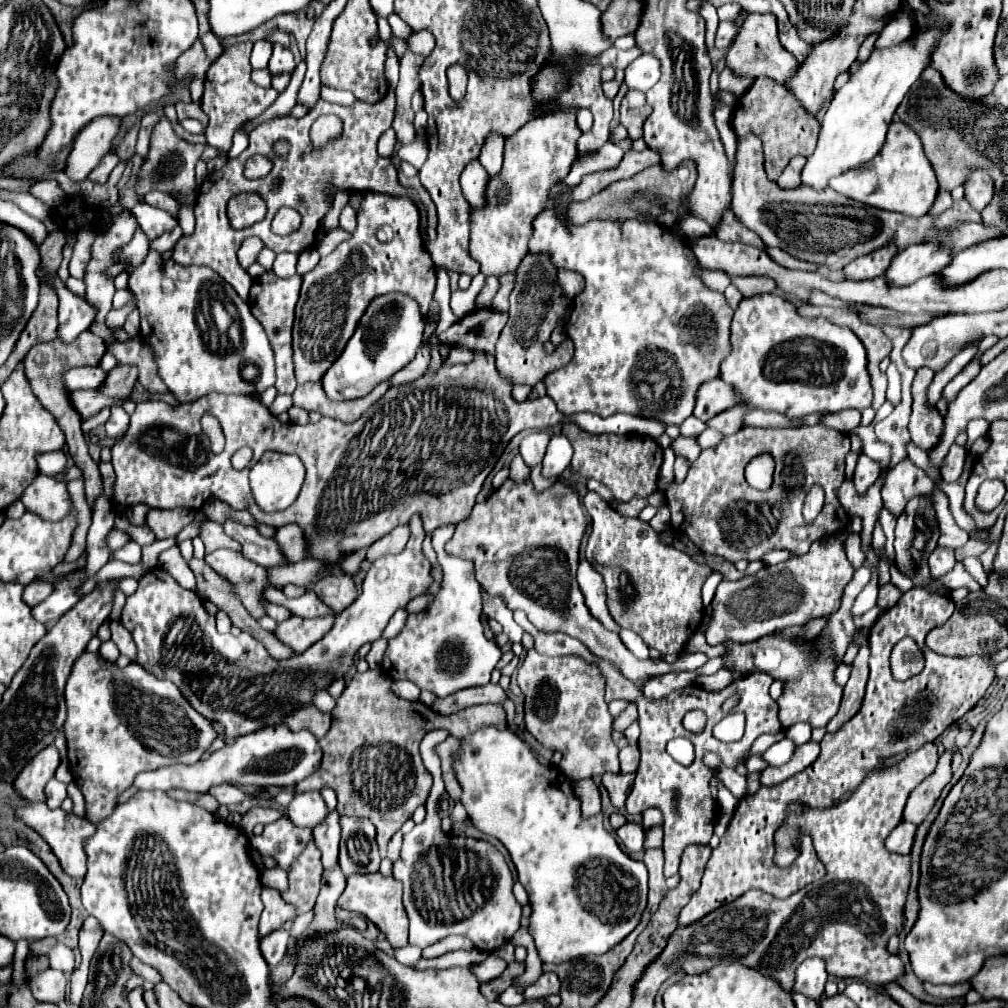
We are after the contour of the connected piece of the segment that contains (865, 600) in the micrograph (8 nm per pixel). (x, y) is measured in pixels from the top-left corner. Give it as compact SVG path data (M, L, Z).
M871 568L871 579L869 584L863 588L863 592L857 596L855 604L853 604L853 616L865 614L871 608L877 606L877 592L879 592L879 576L875 568Z

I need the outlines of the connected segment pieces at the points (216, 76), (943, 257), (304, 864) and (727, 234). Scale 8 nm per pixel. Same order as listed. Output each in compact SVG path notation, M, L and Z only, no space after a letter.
M251 42L235 44L223 50L223 54L209 66L205 76L205 94L201 98L201 108L211 118L211 146L223 152L231 148L231 138L235 130L243 122L259 116L277 98L277 90L261 88L251 80L249 54L251 54Z
M909 246L893 256L889 268L885 270L885 280L889 286L909 286L919 278L941 272L949 262L951 254L943 246Z
M313 842L301 852L297 862L293 862L289 870L289 890L283 894L283 898L297 906L299 914L311 910L315 906L315 898L321 890L321 854L317 854L317 848Z
M729 212L723 214L721 224L717 226L717 238L725 240L725 242L751 244L751 246L757 246L757 248L765 250L765 244L761 242L761 238L757 238L757 234L753 234L745 226L741 226L741 222L737 222L737 218L733 214L729 214Z

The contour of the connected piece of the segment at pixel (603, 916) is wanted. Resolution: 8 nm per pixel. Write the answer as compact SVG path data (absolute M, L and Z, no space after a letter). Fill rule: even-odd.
M485 728L477 734L471 734L469 738L463 740L463 748L461 748L461 756L459 756L459 762L455 764L455 772L457 772L457 778L461 782L461 788L463 788L463 794L461 794L461 804L467 808L467 814L469 818L473 820L473 826L477 826L481 832L489 834L489 836L495 836L499 838L505 848L509 850L515 866L517 866L517 874L519 874L519 882L525 886L527 894L529 894L529 902L531 902L531 924L529 924L529 934L533 936L535 940L535 946L539 950L539 956L543 962L553 962L553 964L561 964L561 962L567 962L569 958L577 958L577 956L585 956L585 954L605 954L609 952L615 944L619 944L627 934L631 934L635 930L635 926L639 924L641 920L641 914L645 912L647 908L647 894L649 894L649 872L645 868L643 862L637 862L633 860L629 854L625 854L621 850L621 846L617 844L617 840L603 828L603 818L601 814L589 818L589 820L583 820L581 818L581 810L579 810L579 800L575 798L573 794L573 784L569 782L569 778L565 778L557 768L551 768L551 766L543 766L539 764L539 760L533 756L533 752L527 748L527 744L515 736L513 732L509 730L495 730L495 728ZM581 876L583 876L583 892L587 894L587 898L595 898L597 900L591 900L593 906L597 906L599 910L597 912L591 912L589 906L585 906L585 902L581 900L581 892L579 892L579 884L581 884Z

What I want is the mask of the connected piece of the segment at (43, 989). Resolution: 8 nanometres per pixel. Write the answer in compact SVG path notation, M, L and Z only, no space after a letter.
M43 970L41 974L33 976L33 982L29 982L29 988L33 990L33 996L39 1002L53 1002L53 1004L61 1004L65 1002L67 996L67 978L63 972L59 970Z

